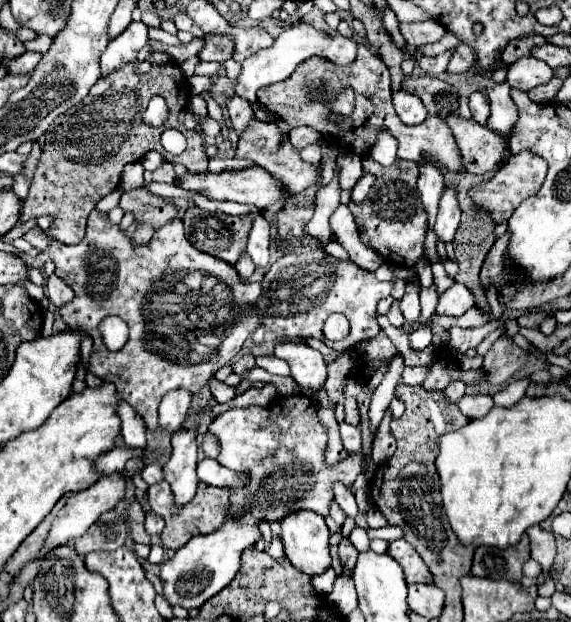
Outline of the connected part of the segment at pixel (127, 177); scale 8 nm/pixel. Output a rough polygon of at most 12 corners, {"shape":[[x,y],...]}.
{"shape":[[140,162],[125,165],[120,178],[122,190],[144,184]]}

